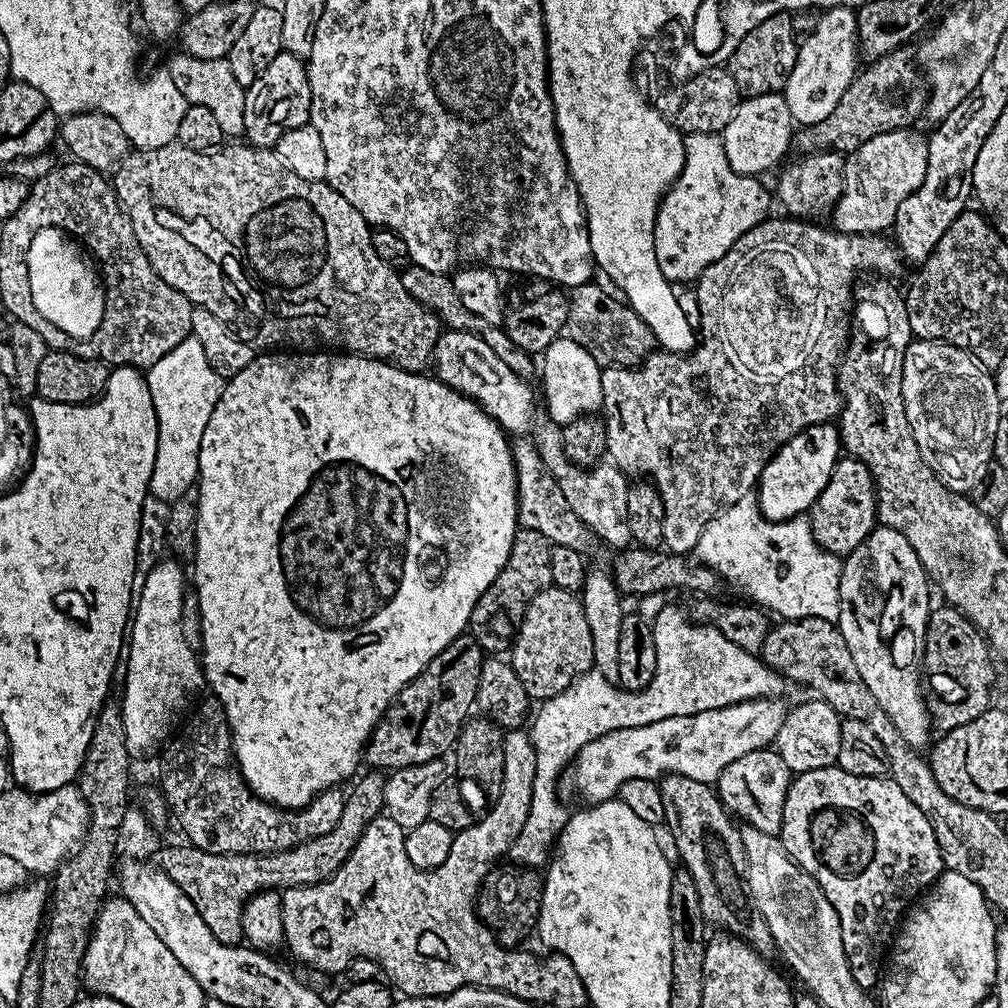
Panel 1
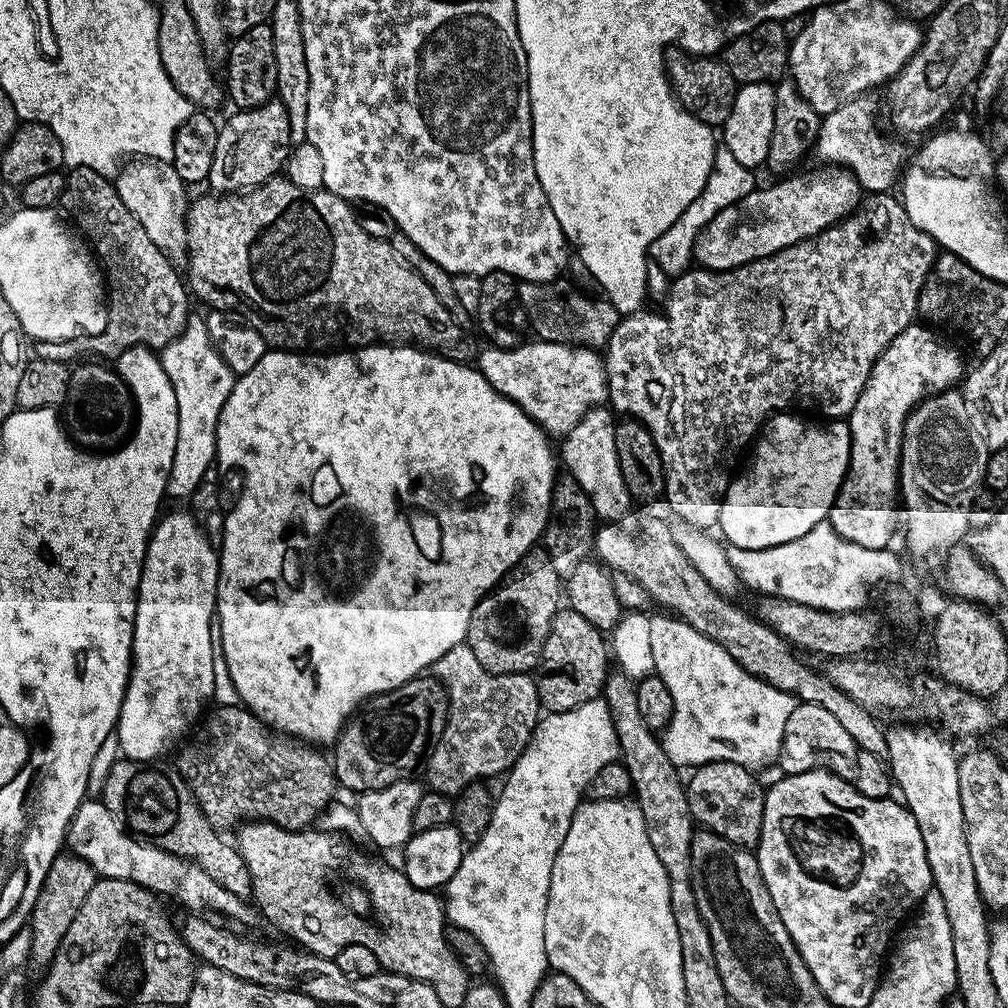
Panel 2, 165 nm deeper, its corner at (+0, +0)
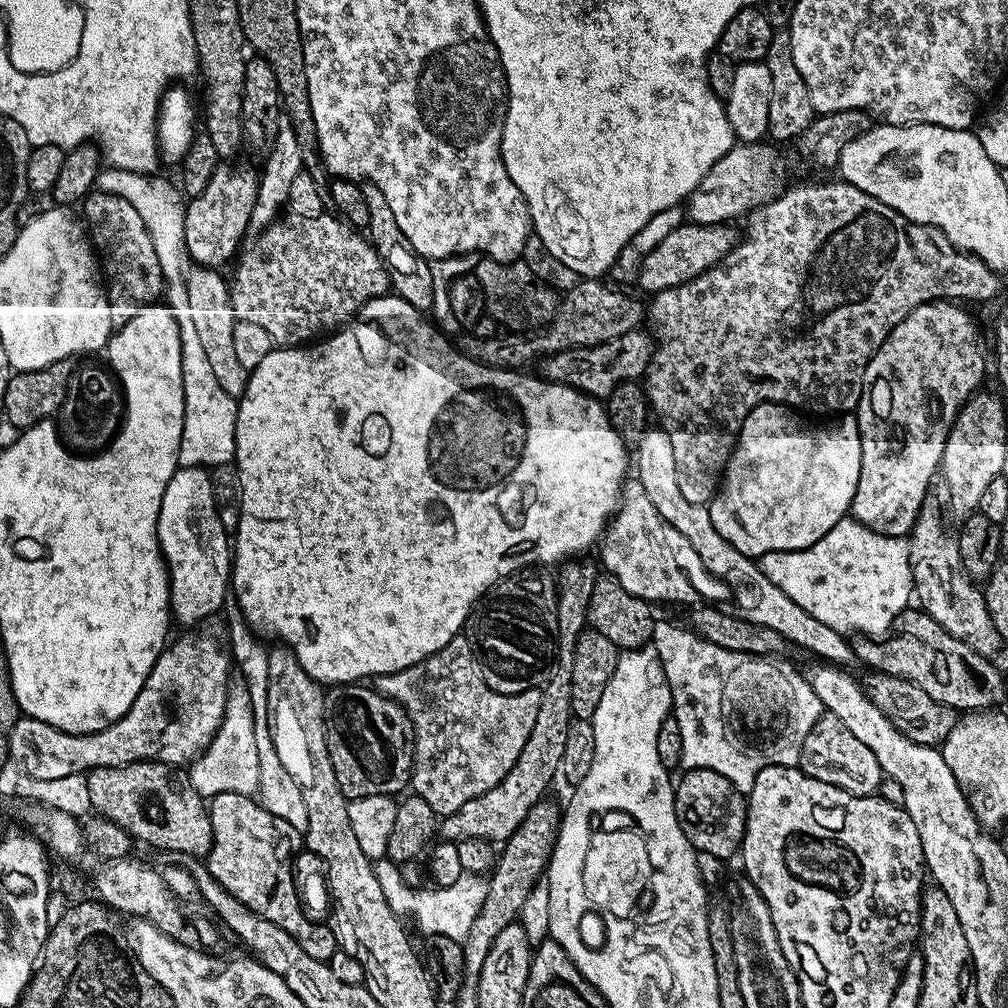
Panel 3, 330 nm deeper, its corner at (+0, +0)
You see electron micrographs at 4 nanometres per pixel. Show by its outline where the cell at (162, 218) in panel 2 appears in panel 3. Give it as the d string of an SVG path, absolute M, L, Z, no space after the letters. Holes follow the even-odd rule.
M203 266L195 267L188 274L190 315L219 385L228 395L239 399L244 395L249 373L235 355L234 326L238 321L231 307L227 279L224 280L220 275L222 274L217 269Z

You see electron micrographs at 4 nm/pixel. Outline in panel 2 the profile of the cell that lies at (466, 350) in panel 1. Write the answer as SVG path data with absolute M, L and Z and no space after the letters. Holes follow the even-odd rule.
M540 338L535 341L537 344L520 342L512 349L488 346L485 352L484 349L482 352L482 360L484 356L482 371L486 382L490 382L490 386L494 386L496 392L515 402L535 424L539 424L548 433L549 437L563 438L589 410L607 401L608 375L604 369L604 356L597 349L573 347L568 342L551 344L550 341L548 338Z

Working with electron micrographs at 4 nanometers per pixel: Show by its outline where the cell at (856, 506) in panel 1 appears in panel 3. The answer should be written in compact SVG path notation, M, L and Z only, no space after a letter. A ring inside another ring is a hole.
M938 300L931 304L918 306L904 321L894 327L893 332L882 342L880 349L872 353L869 364L866 366L864 392L860 396L860 405L854 411L860 431L860 441L862 442L862 466L860 467L858 486L854 490L850 516L857 520L862 527L866 527L878 535L907 537L911 533L916 524L917 516L925 507L924 495L927 494L932 479L937 479L940 459L944 453L944 443L952 428L952 423L956 420L961 408L964 407L964 403L983 385L980 383L984 380L984 348L980 345L980 332L976 329L975 322L972 321L971 314L964 308L967 307L947 300Z

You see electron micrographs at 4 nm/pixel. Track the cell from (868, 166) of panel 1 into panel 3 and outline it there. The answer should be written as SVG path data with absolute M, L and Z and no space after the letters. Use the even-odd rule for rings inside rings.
M682 222L654 250L643 253L640 270L636 274L636 284L647 294L655 294L685 284L688 280L698 278L708 268L720 263L730 254L730 250L738 243L738 232L725 224L702 225Z

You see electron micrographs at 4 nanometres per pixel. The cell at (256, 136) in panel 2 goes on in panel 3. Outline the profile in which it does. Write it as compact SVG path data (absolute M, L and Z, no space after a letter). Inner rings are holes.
M226 164L217 168L202 194L191 197L186 206L186 253L197 265L217 270L223 269L223 264L232 255L231 260L237 255L238 246L244 234L249 231L250 215L254 212L254 202L260 185L254 168L230 167L232 166Z

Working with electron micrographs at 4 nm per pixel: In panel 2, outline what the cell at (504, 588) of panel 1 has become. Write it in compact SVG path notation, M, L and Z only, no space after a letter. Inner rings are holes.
M534 546L476 603L468 623L466 643L474 650L474 658L478 658L488 672L531 673L540 663L542 646L561 604L562 577L554 570L548 549Z

